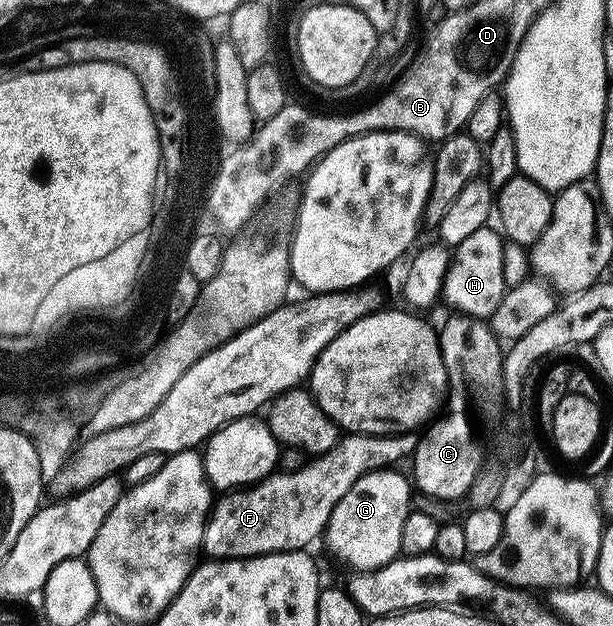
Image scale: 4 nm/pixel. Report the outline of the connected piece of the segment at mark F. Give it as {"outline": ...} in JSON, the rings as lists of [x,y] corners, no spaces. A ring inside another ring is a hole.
{"outline":[[[402,431],[396,435],[378,435],[376,433],[350,433],[338,436],[336,444],[330,446],[325,453],[318,453],[312,459],[306,460],[300,469],[290,473],[274,472],[257,482],[252,487],[242,487],[229,491],[225,497],[212,506],[205,522],[204,552],[209,555],[220,555],[225,559],[235,557],[260,557],[263,553],[283,553],[286,551],[301,551],[313,540],[322,536],[323,530],[329,524],[331,511],[351,491],[351,487],[364,473],[372,473],[378,469],[396,466],[396,461],[408,458],[417,449],[418,434],[413,431]]]}

